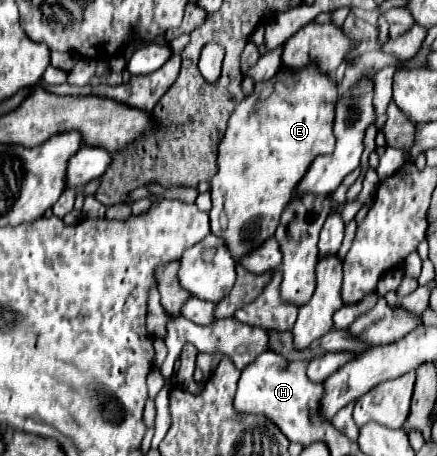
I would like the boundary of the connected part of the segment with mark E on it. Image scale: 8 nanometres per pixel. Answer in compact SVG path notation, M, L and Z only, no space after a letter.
M305 67L295 73L279 73L267 83L257 83L255 91L233 111L217 151L209 219L211 233L225 241L237 263L255 247L261 247L259 243L273 237L283 209L293 199L313 159L333 151L335 103L335 81L317 71L317 67Z

